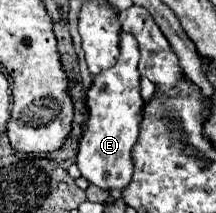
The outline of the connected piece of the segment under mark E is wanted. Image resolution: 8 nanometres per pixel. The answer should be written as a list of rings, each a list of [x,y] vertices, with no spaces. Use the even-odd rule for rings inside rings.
[[[121,31],[121,55],[115,67],[101,71],[93,79],[91,89],[87,91],[87,105],[89,105],[89,125],[87,133],[79,143],[77,153],[77,167],[81,175],[95,183],[101,189],[125,189],[131,181],[133,163],[131,163],[131,149],[139,135],[139,121],[141,121],[141,95],[139,95],[139,43],[133,33]]]

